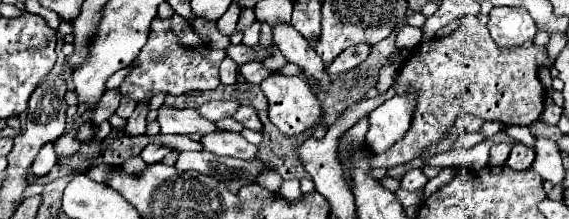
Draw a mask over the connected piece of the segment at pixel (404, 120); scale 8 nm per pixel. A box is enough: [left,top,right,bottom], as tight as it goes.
[367,95,415,153]

